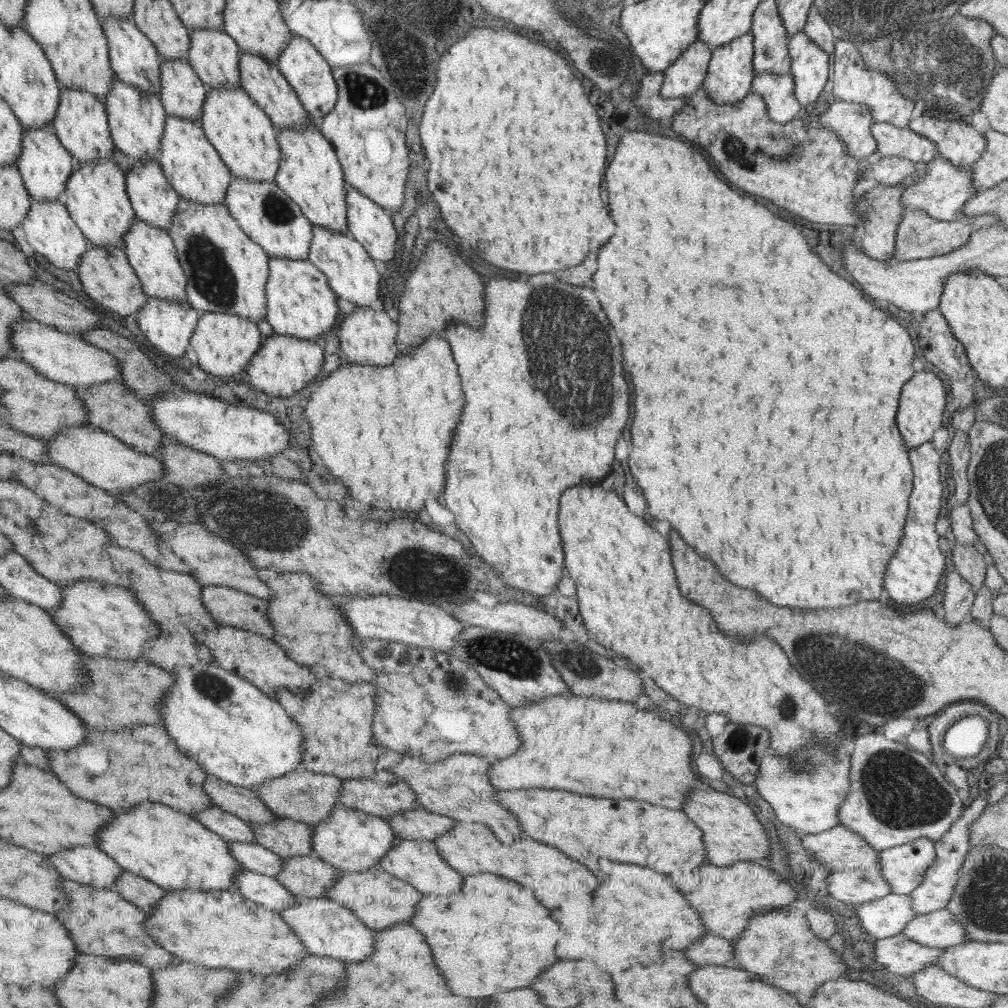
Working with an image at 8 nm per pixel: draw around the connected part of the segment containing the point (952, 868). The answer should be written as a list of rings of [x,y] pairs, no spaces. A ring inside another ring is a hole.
[[[979,796],[974,799],[971,805],[964,809],[961,818],[959,818],[952,828],[940,840],[935,841],[936,858],[932,866],[925,872],[920,887],[914,888],[908,898],[912,898],[912,903],[917,915],[926,915],[938,910],[943,910],[952,899],[952,891],[958,885],[959,870],[965,861],[965,856],[969,853],[971,845],[969,844],[969,826],[983,813],[988,805],[986,796]]]

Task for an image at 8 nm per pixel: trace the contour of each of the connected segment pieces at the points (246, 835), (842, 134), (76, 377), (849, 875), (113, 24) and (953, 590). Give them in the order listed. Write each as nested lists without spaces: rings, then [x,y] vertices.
[[[218,806],[193,812],[192,816],[206,828],[218,833],[229,842],[256,843],[255,832],[249,821],[226,812]]]
[[[836,100],[826,113],[814,116],[824,129],[832,129],[847,144],[847,153],[856,159],[864,159],[877,152],[878,141],[871,133],[874,123],[870,107],[864,103]]]
[[[19,320],[13,324],[11,343],[13,344],[13,356],[32,365],[46,378],[53,379],[64,385],[84,388],[101,382],[116,382],[120,380],[121,364],[119,360],[102,347],[94,346],[86,342],[81,336],[63,333],[56,327],[38,321]]]
[[[860,868],[854,872],[836,872],[827,878],[826,890],[832,898],[853,907],[890,895],[892,890],[884,880],[882,874],[875,869]]]
[[[108,17],[101,27],[109,41],[109,59],[116,78],[137,89],[161,95],[161,56],[153,41],[133,22],[132,17]]]
[[[948,560],[946,588],[944,588],[944,616],[949,625],[957,625],[971,618],[971,608],[975,593],[972,585],[965,581],[952,560]]]

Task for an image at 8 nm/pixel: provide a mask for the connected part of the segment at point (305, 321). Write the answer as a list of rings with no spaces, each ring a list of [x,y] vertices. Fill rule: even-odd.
[[[269,257],[269,278],[265,284],[268,314],[265,320],[271,324],[273,332],[310,340],[328,332],[338,322],[339,305],[336,304],[336,293],[328,288],[328,283],[325,273],[308,259]]]

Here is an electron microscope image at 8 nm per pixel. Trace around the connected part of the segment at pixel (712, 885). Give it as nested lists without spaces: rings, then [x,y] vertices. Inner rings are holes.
[[[739,860],[732,866],[706,862],[699,866],[699,876],[700,890],[684,894],[684,898],[700,914],[708,934],[729,941],[736,940],[744,932],[750,919],[782,909],[782,906],[796,905],[798,898],[798,892],[780,878],[780,872],[766,869],[757,862]]]

